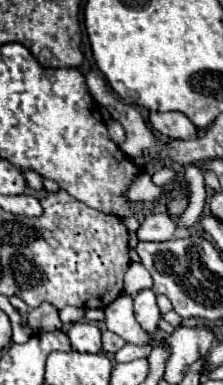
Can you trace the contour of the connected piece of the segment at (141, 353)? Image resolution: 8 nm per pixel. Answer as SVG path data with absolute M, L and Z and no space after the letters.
M128 343L124 345L118 353L116 353L116 361L118 363L126 363L126 361L134 361L134 359L140 359L140 357L148 357L152 345L136 345L136 343Z

